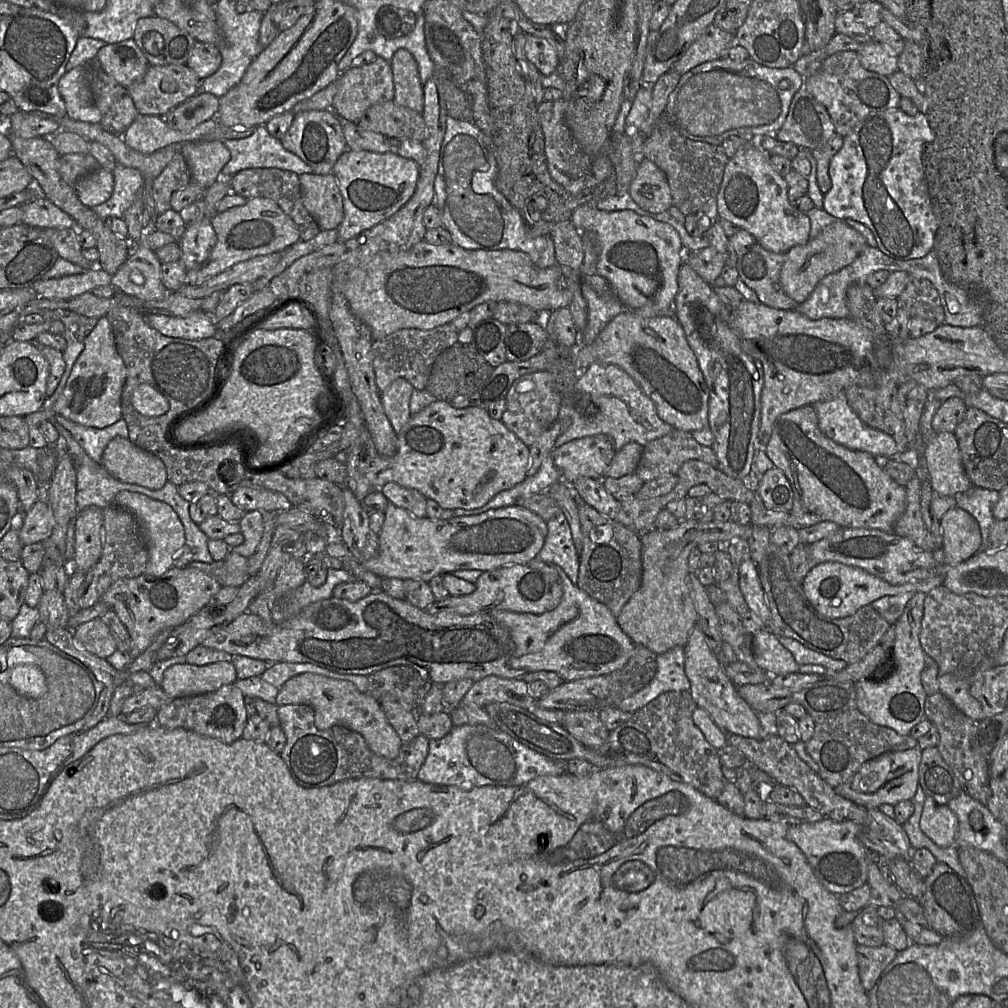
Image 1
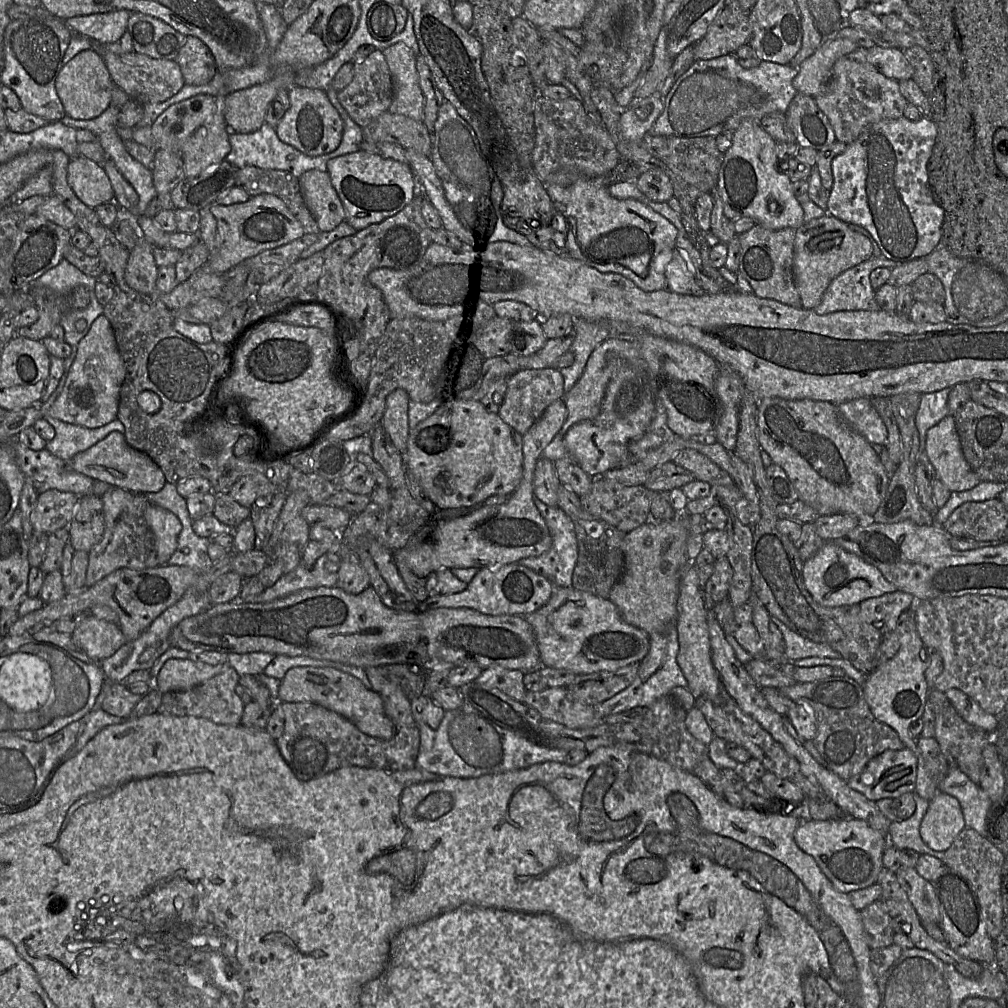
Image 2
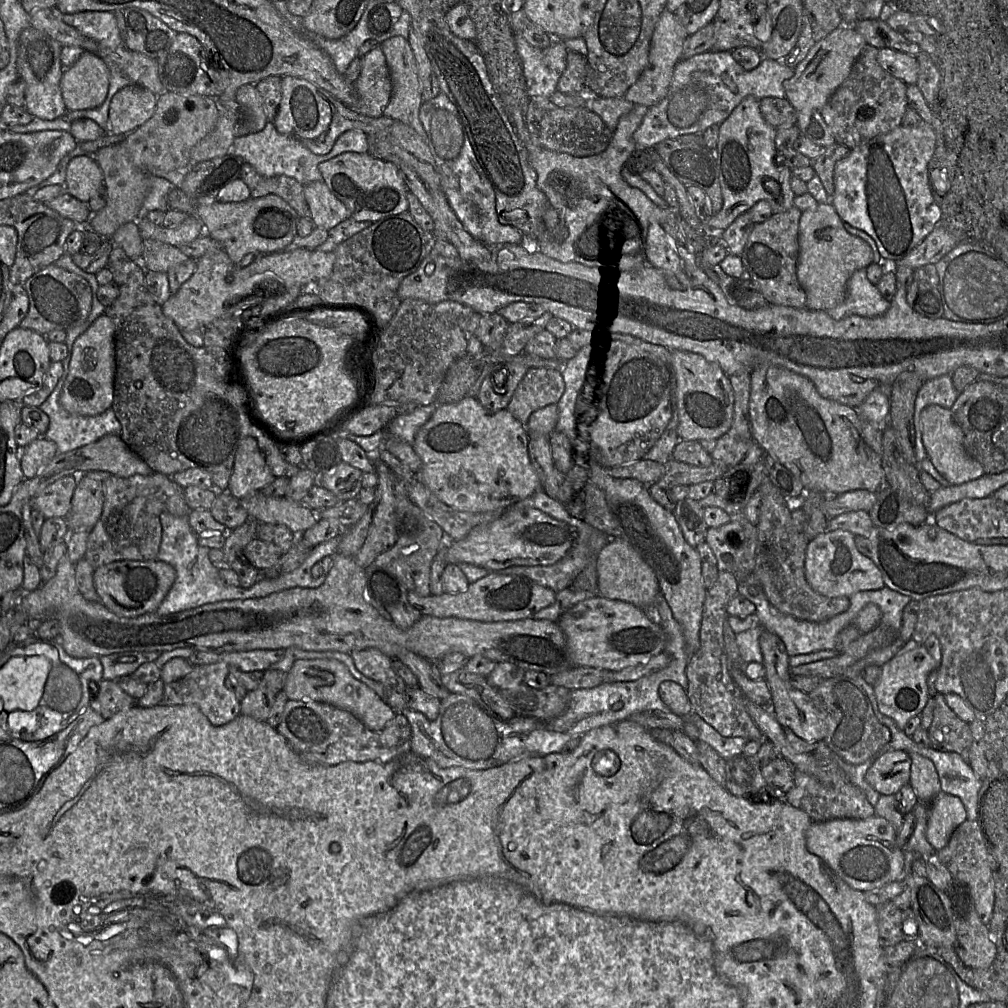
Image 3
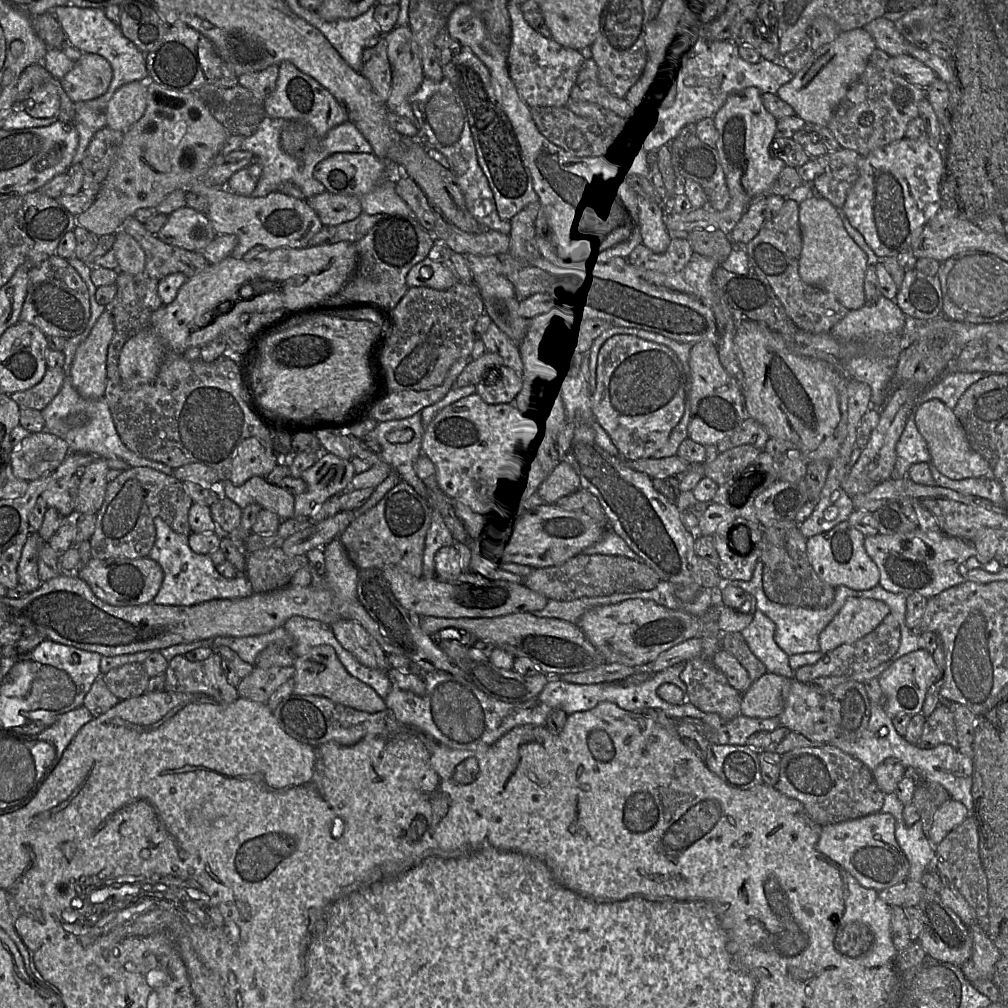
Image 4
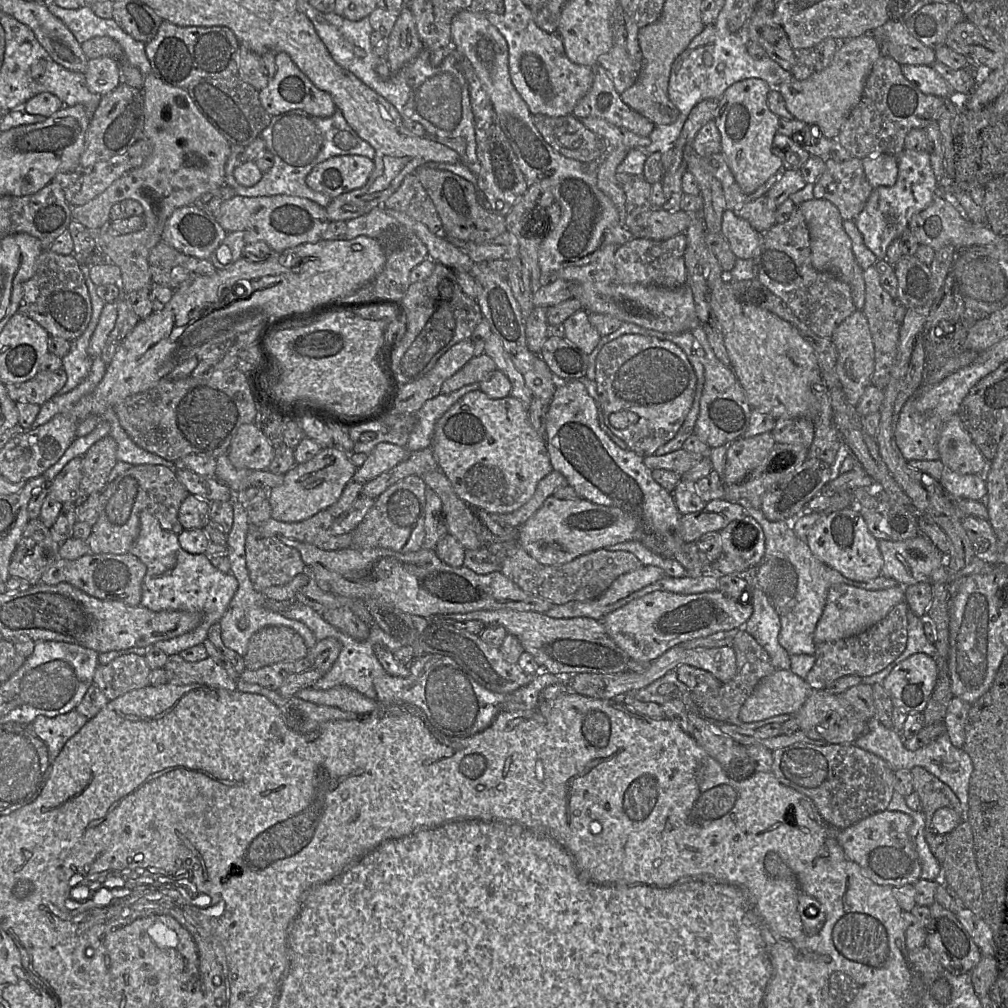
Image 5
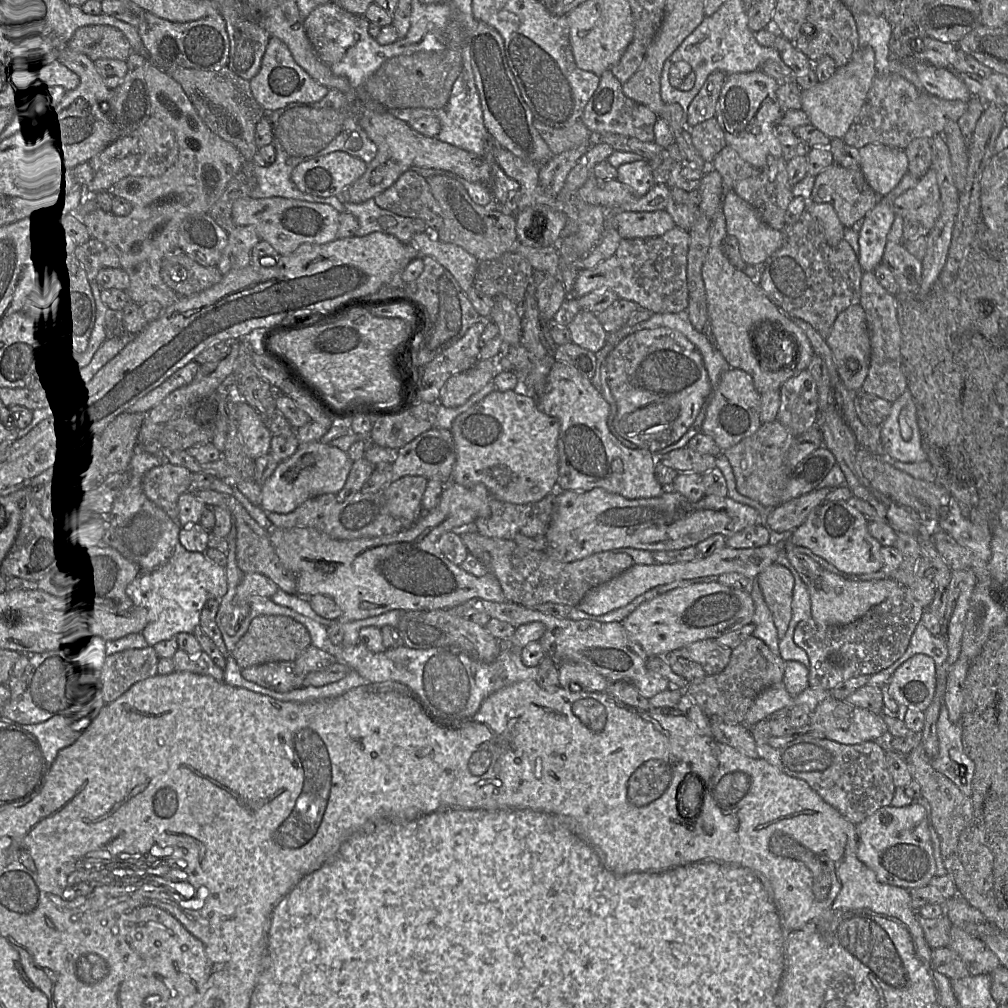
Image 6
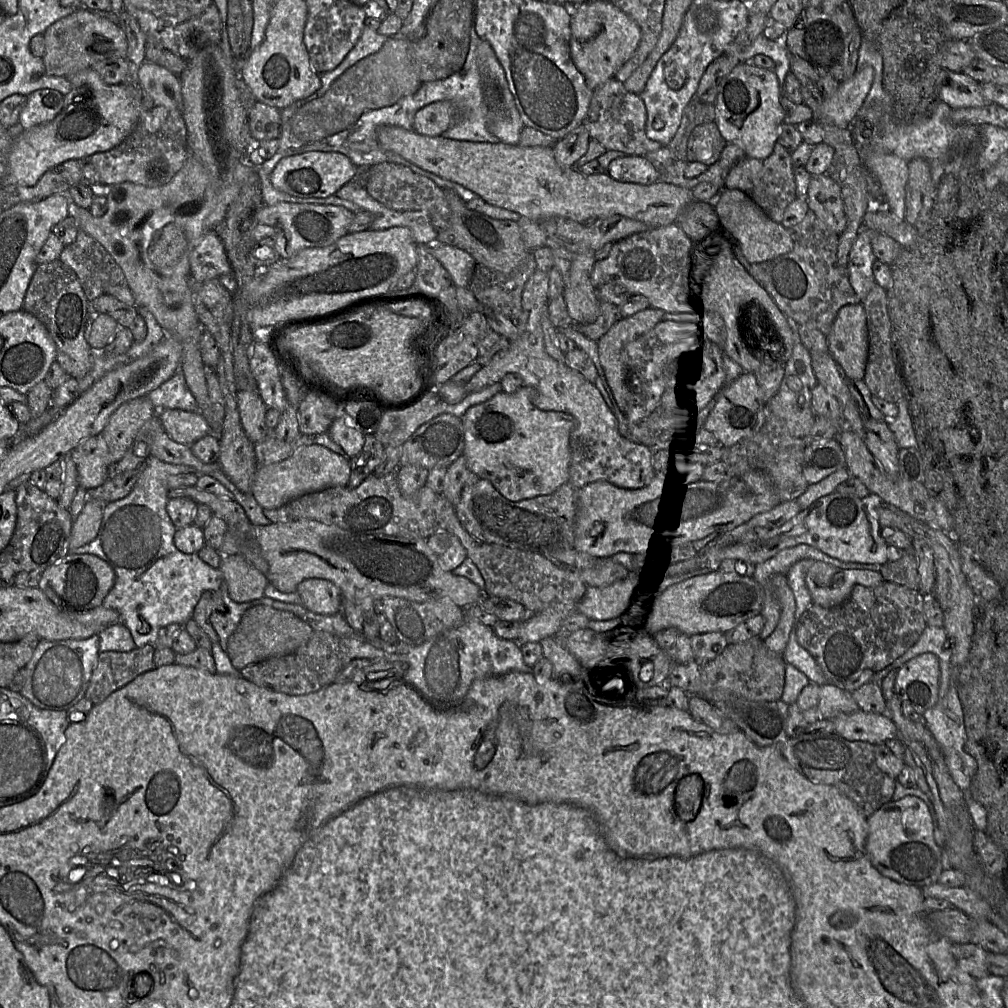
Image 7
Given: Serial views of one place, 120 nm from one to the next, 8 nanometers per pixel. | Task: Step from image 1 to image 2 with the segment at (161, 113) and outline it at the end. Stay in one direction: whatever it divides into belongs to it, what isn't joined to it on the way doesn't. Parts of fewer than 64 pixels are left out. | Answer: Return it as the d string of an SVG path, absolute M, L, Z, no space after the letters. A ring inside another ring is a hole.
M95 43L106 64L114 85L120 87L126 94L141 103L159 103L176 95L185 85L180 66L173 60L156 59L138 52L115 54L104 49L103 45Z

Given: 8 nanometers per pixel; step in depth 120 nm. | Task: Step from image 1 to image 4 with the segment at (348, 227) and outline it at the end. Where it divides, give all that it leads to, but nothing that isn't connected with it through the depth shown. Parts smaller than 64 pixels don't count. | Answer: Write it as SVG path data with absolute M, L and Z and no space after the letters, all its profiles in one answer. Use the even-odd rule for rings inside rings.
M335 153L318 163L313 176L331 194L356 196L368 215L414 218L415 214L395 191L395 183L386 179L386 166L374 153Z

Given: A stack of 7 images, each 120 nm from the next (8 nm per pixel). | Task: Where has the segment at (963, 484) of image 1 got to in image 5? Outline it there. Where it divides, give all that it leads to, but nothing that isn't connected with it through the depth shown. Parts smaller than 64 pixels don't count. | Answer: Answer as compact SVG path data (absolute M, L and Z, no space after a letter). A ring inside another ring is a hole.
M959 415L950 418L938 440L939 460L945 469L958 474L982 474L988 462L971 439Z

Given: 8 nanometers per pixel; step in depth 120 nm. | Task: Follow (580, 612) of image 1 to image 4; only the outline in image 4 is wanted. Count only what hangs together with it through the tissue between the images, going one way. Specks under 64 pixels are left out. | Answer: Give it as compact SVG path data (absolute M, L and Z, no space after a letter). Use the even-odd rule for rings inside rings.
M639 598L593 607L582 615L577 625L606 663L621 663L636 668L647 668L662 652L698 637L700 633L699 617Z

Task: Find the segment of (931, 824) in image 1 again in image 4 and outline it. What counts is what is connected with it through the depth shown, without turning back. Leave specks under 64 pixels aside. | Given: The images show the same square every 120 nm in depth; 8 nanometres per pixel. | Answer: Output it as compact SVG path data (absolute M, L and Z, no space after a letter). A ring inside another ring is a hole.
M949 799L934 814L934 821L929 834L930 842L936 846L947 834L968 817L968 810L961 802Z

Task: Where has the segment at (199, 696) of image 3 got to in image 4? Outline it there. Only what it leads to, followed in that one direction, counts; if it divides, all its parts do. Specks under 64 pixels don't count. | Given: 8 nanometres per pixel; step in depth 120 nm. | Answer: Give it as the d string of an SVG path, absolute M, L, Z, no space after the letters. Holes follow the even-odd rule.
M218 653L198 662L187 660L183 655L173 657L165 671L164 690L200 693L222 704L233 703L239 698L238 690L228 683L221 661Z

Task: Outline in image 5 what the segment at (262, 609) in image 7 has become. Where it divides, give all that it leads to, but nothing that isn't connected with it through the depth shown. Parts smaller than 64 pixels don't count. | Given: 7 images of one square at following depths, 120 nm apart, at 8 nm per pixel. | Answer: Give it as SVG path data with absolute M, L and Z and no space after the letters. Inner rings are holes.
M269 625L252 635L243 660L247 670L257 670L279 662L303 659L307 653L304 639L295 630Z

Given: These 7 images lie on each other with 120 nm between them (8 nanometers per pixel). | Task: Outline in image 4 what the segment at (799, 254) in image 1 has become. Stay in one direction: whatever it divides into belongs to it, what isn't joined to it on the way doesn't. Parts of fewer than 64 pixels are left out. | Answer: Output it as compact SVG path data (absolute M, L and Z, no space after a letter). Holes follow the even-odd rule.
M814 195L799 204L799 224L802 250L798 271L802 281L833 294L850 311L863 307L867 256L846 232L841 211L825 198Z

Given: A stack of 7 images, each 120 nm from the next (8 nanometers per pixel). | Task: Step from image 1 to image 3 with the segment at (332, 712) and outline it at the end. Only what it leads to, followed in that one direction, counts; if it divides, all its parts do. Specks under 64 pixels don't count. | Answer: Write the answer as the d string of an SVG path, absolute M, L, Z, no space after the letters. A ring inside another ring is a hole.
M335 659L297 660L286 675L283 691L289 700L312 700L340 708L353 714L368 729L382 730L396 715L394 710L365 684L356 680L347 667Z

